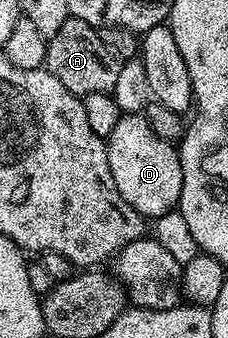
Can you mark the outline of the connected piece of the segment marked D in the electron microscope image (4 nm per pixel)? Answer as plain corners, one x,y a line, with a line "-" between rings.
139,113
121,115
107,138
105,150
119,195
123,195
123,199
127,199
132,209
139,211
142,217
156,219
178,208
183,187
181,154
171,143
159,139
159,135
151,131
145,116

